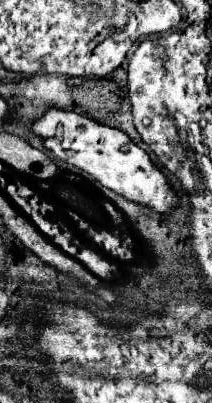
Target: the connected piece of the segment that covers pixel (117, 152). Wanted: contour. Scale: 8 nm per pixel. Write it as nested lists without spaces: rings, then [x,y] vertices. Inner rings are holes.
[[[49,108],[45,116],[33,124],[33,132],[43,138],[45,148],[55,154],[55,158],[91,174],[105,188],[121,194],[123,198],[147,206],[157,214],[169,214],[173,208],[179,206],[179,198],[169,186],[163,172],[151,162],[145,150],[129,140],[125,132],[97,124],[87,116],[57,108]]]

